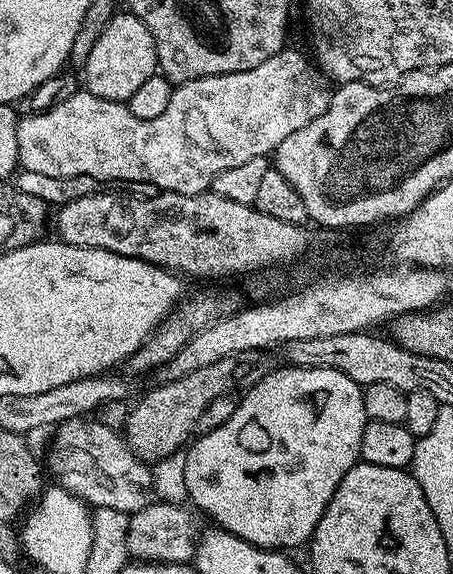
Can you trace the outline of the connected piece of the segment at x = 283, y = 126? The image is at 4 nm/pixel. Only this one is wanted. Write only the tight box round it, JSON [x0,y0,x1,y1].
[18,48,330,194]

